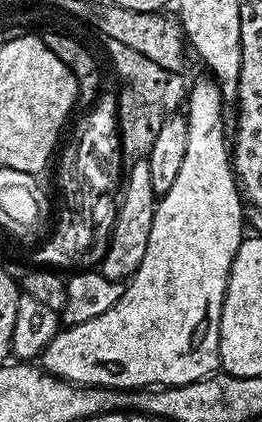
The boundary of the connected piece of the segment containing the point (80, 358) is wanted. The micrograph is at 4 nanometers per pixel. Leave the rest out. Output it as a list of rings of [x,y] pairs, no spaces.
[[[214,78],[208,80],[198,80],[191,83],[188,88],[188,95],[184,101],[184,115],[188,122],[188,146],[184,150],[184,162],[176,174],[176,182],[163,196],[157,197],[154,206],[154,217],[152,218],[152,234],[148,234],[148,251],[144,254],[144,262],[130,277],[126,284],[126,289],[114,306],[102,314],[91,318],[88,322],[80,322],[79,325],[63,327],[54,337],[52,342],[42,351],[40,357],[41,367],[45,368],[53,376],[59,376],[62,380],[67,380],[73,384],[84,384],[87,388],[152,388],[161,386],[171,388],[172,386],[184,386],[197,380],[204,379],[205,376],[213,376],[219,371],[218,362],[218,339],[220,338],[220,314],[222,313],[222,303],[226,297],[226,283],[230,277],[230,267],[236,258],[236,250],[241,246],[244,239],[242,233],[242,208],[244,209],[244,197],[238,187],[238,178],[234,175],[232,163],[232,148],[228,143],[228,124],[222,117],[224,101],[221,90]]]

